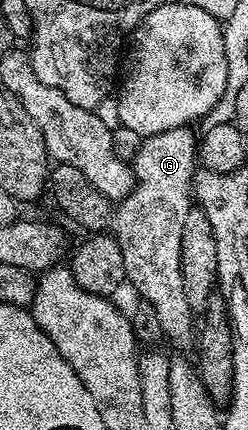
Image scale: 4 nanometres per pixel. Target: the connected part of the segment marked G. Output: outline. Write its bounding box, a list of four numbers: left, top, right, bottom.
[112,127,199,350]

